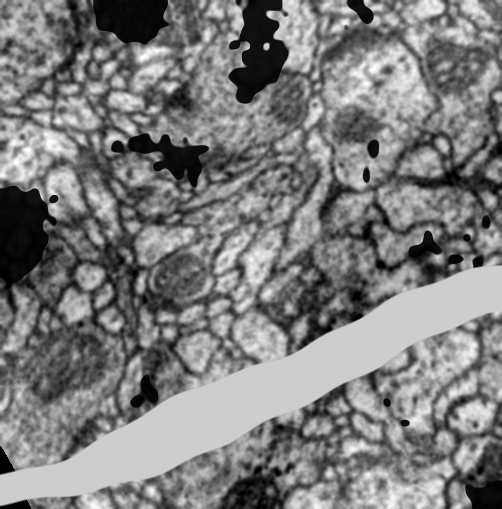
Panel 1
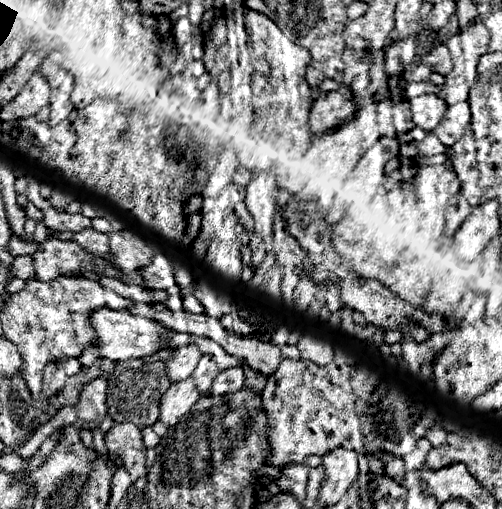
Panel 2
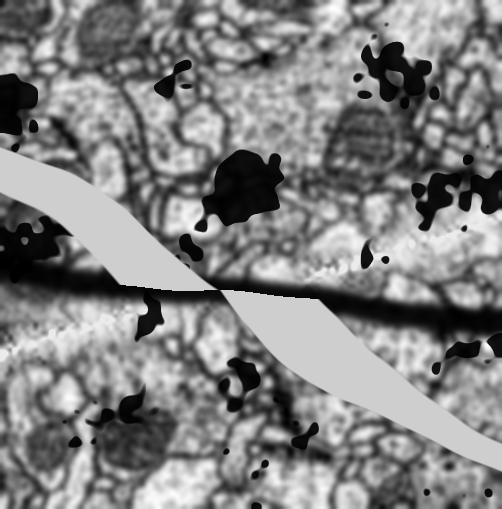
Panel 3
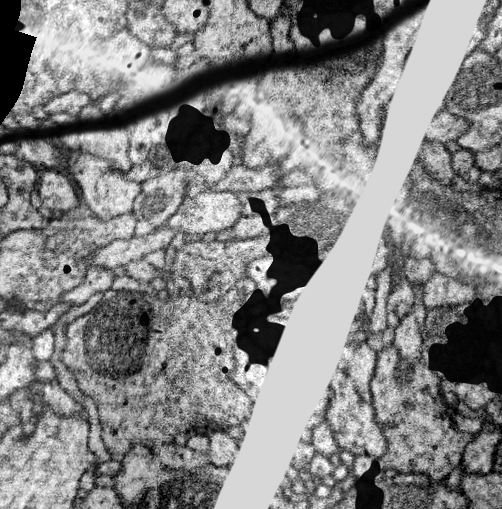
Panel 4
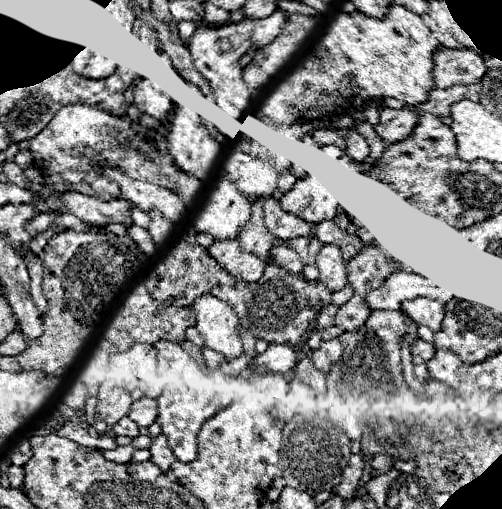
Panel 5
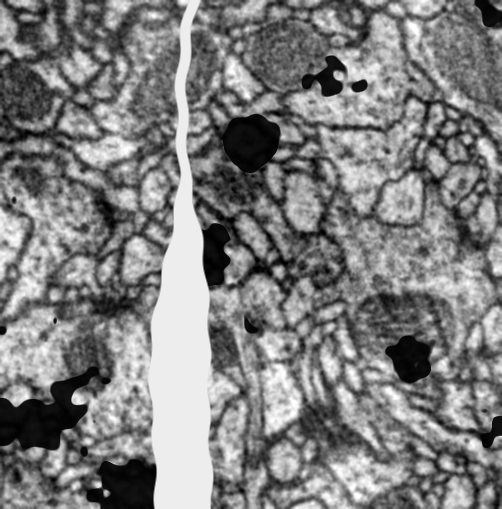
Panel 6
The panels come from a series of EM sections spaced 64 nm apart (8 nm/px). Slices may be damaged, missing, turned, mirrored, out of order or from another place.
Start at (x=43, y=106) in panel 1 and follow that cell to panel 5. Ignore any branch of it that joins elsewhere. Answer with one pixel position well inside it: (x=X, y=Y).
(x=162, y=456)

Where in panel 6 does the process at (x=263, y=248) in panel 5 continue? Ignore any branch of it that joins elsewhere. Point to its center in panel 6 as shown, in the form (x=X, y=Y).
(x=238, y=262)

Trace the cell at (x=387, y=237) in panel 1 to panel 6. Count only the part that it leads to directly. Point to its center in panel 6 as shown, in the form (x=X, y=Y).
(x=224, y=459)

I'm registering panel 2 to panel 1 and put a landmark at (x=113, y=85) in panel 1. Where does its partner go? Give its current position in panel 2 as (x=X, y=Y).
(x=46, y=196)

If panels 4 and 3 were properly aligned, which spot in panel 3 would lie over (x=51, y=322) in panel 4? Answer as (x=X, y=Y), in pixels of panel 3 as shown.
(x=426, y=163)

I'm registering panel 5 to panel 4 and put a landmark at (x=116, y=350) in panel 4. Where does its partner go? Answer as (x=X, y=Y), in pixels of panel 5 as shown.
(x=90, y=291)

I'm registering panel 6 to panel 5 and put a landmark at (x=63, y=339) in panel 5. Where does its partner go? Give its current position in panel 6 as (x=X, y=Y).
(x=468, y=304)

